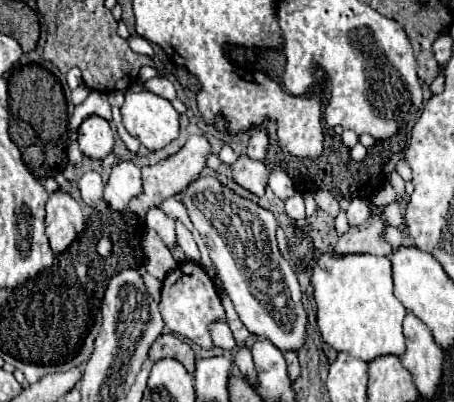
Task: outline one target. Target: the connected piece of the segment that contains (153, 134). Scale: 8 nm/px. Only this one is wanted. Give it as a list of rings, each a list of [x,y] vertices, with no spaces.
[[[127,91],[121,115],[125,129],[149,151],[163,149],[179,135],[179,113],[155,93]]]

